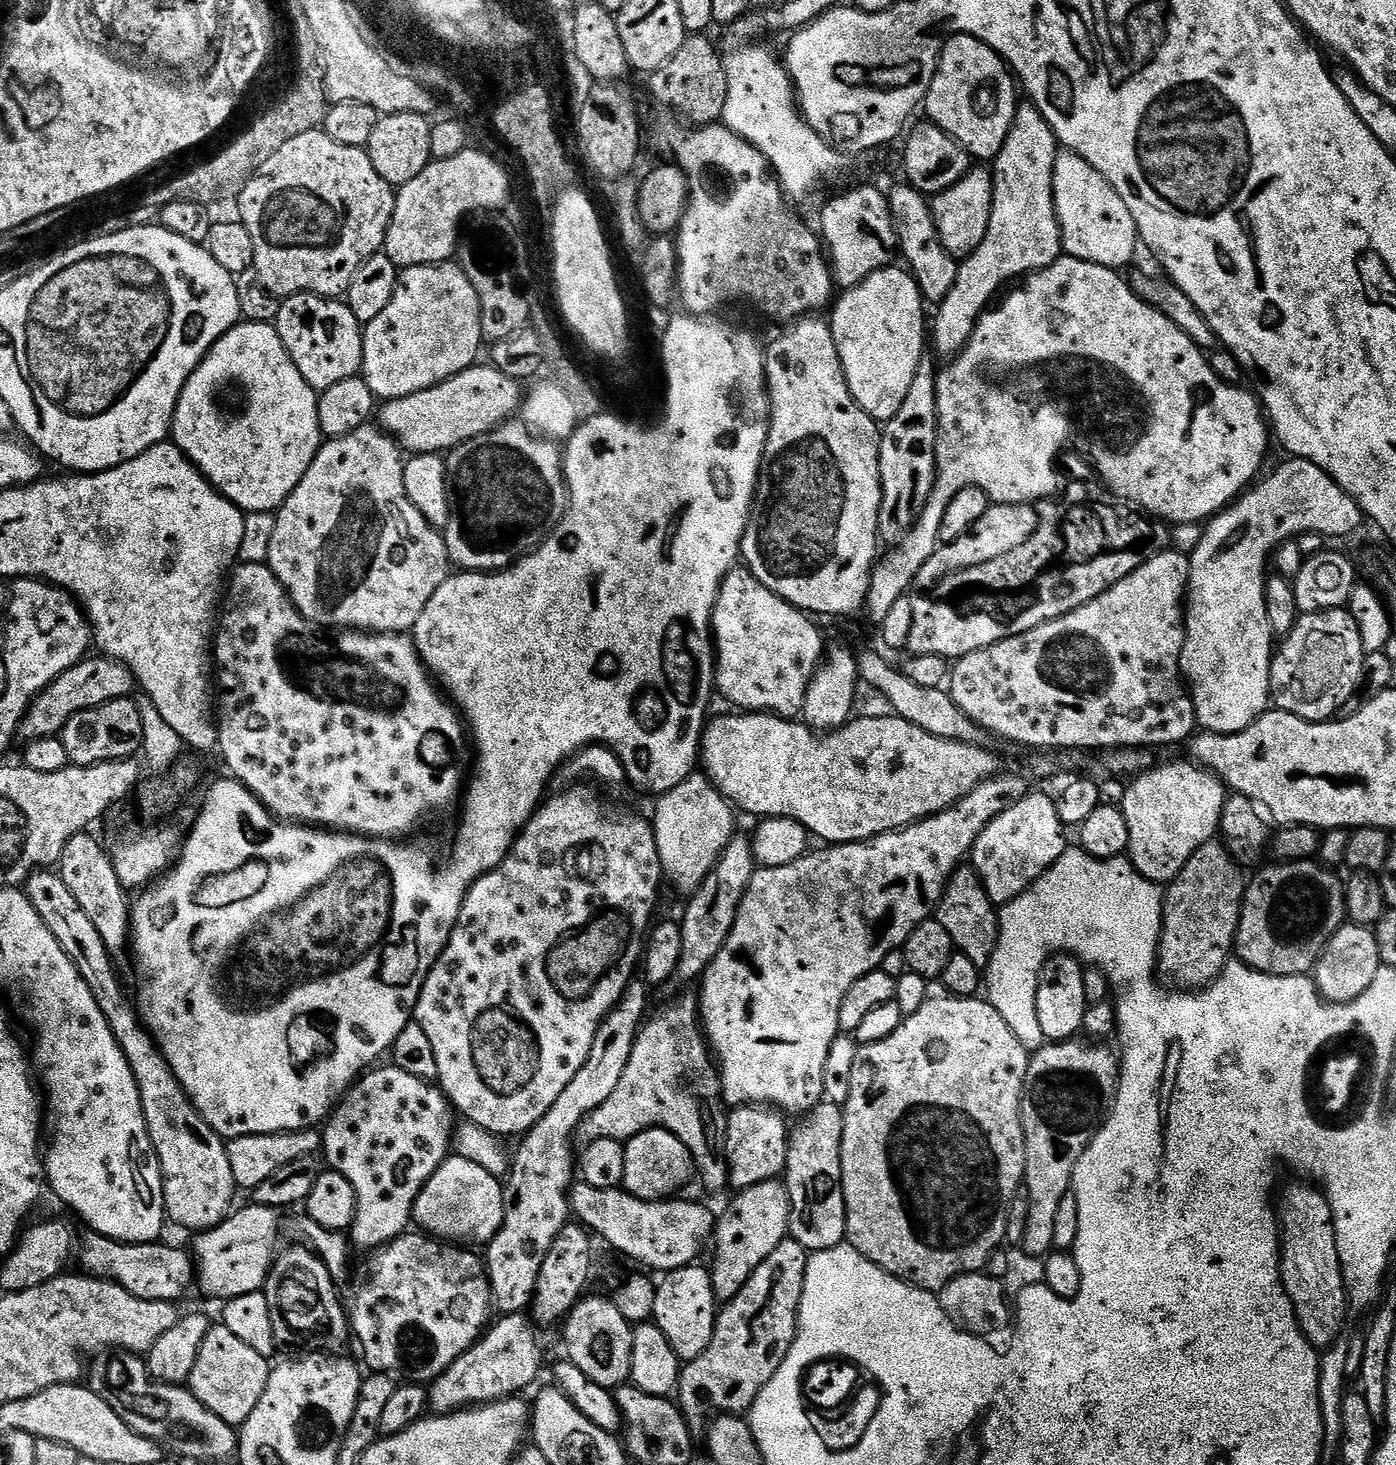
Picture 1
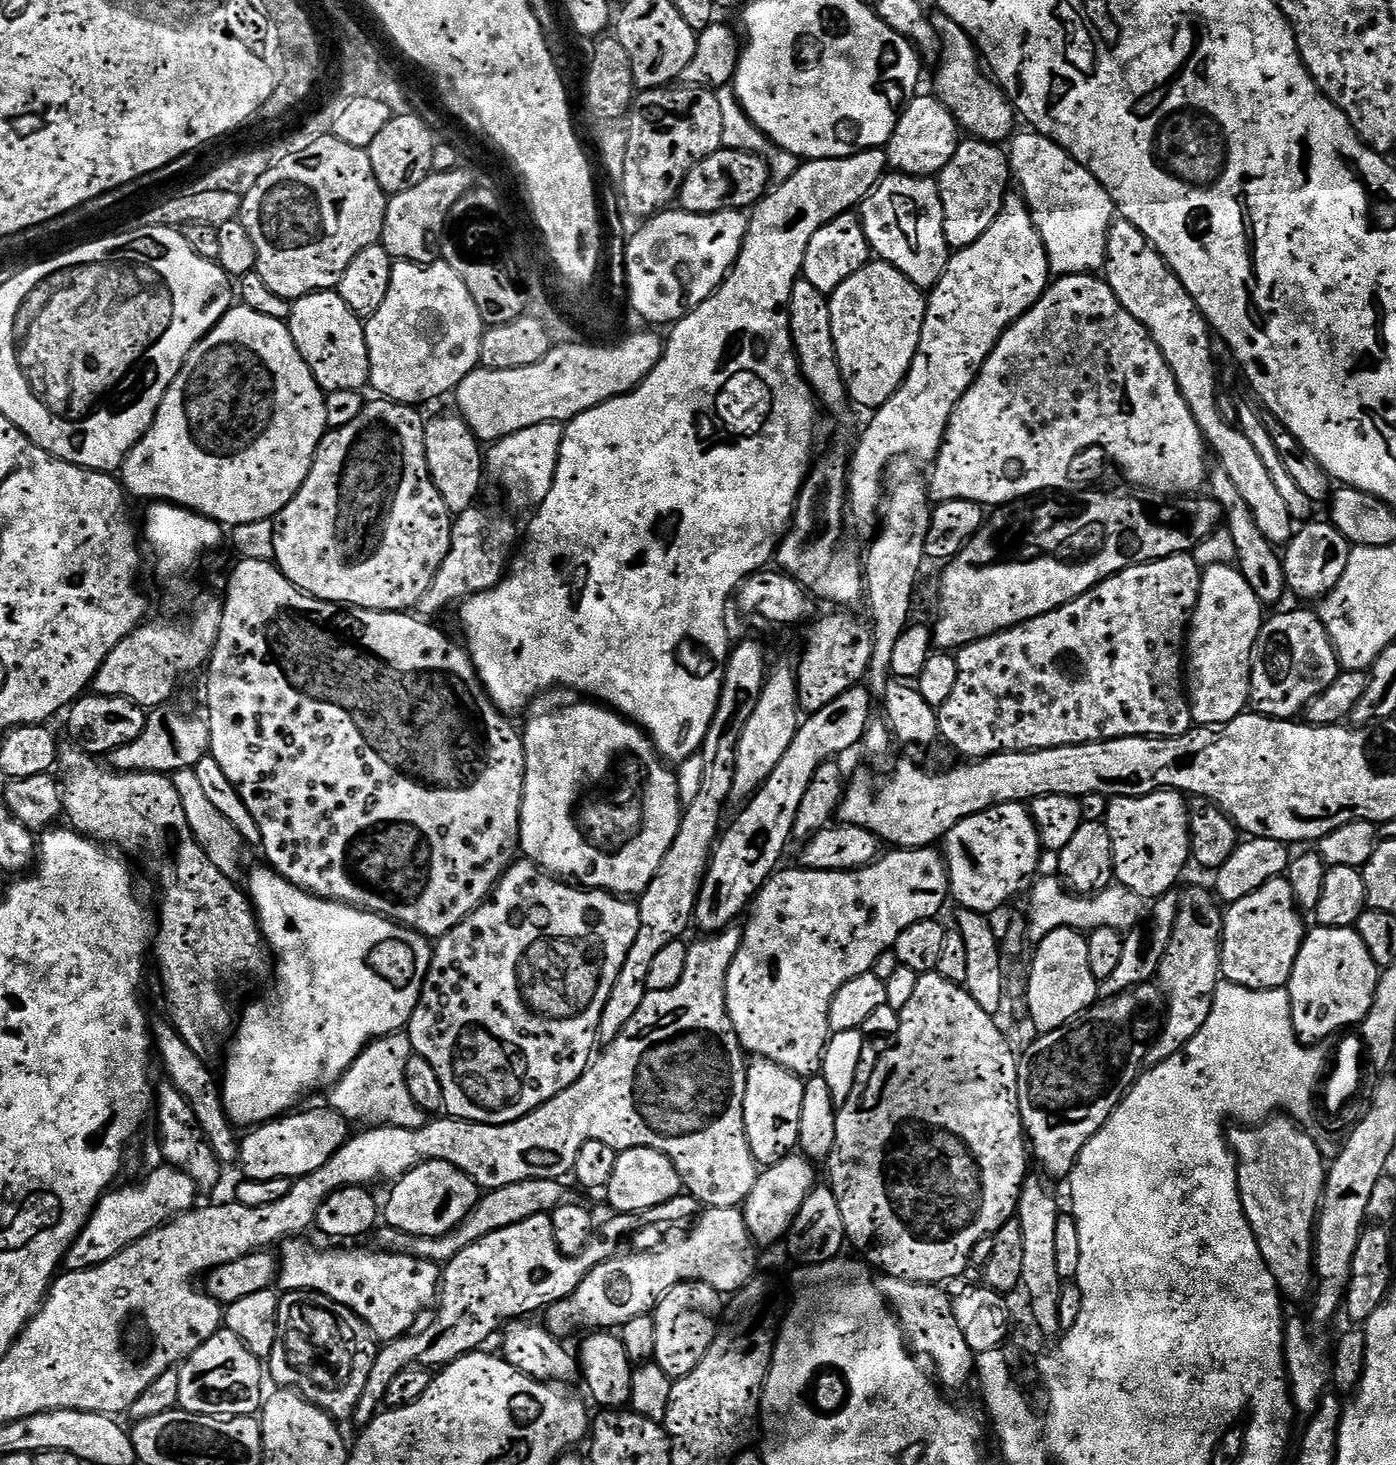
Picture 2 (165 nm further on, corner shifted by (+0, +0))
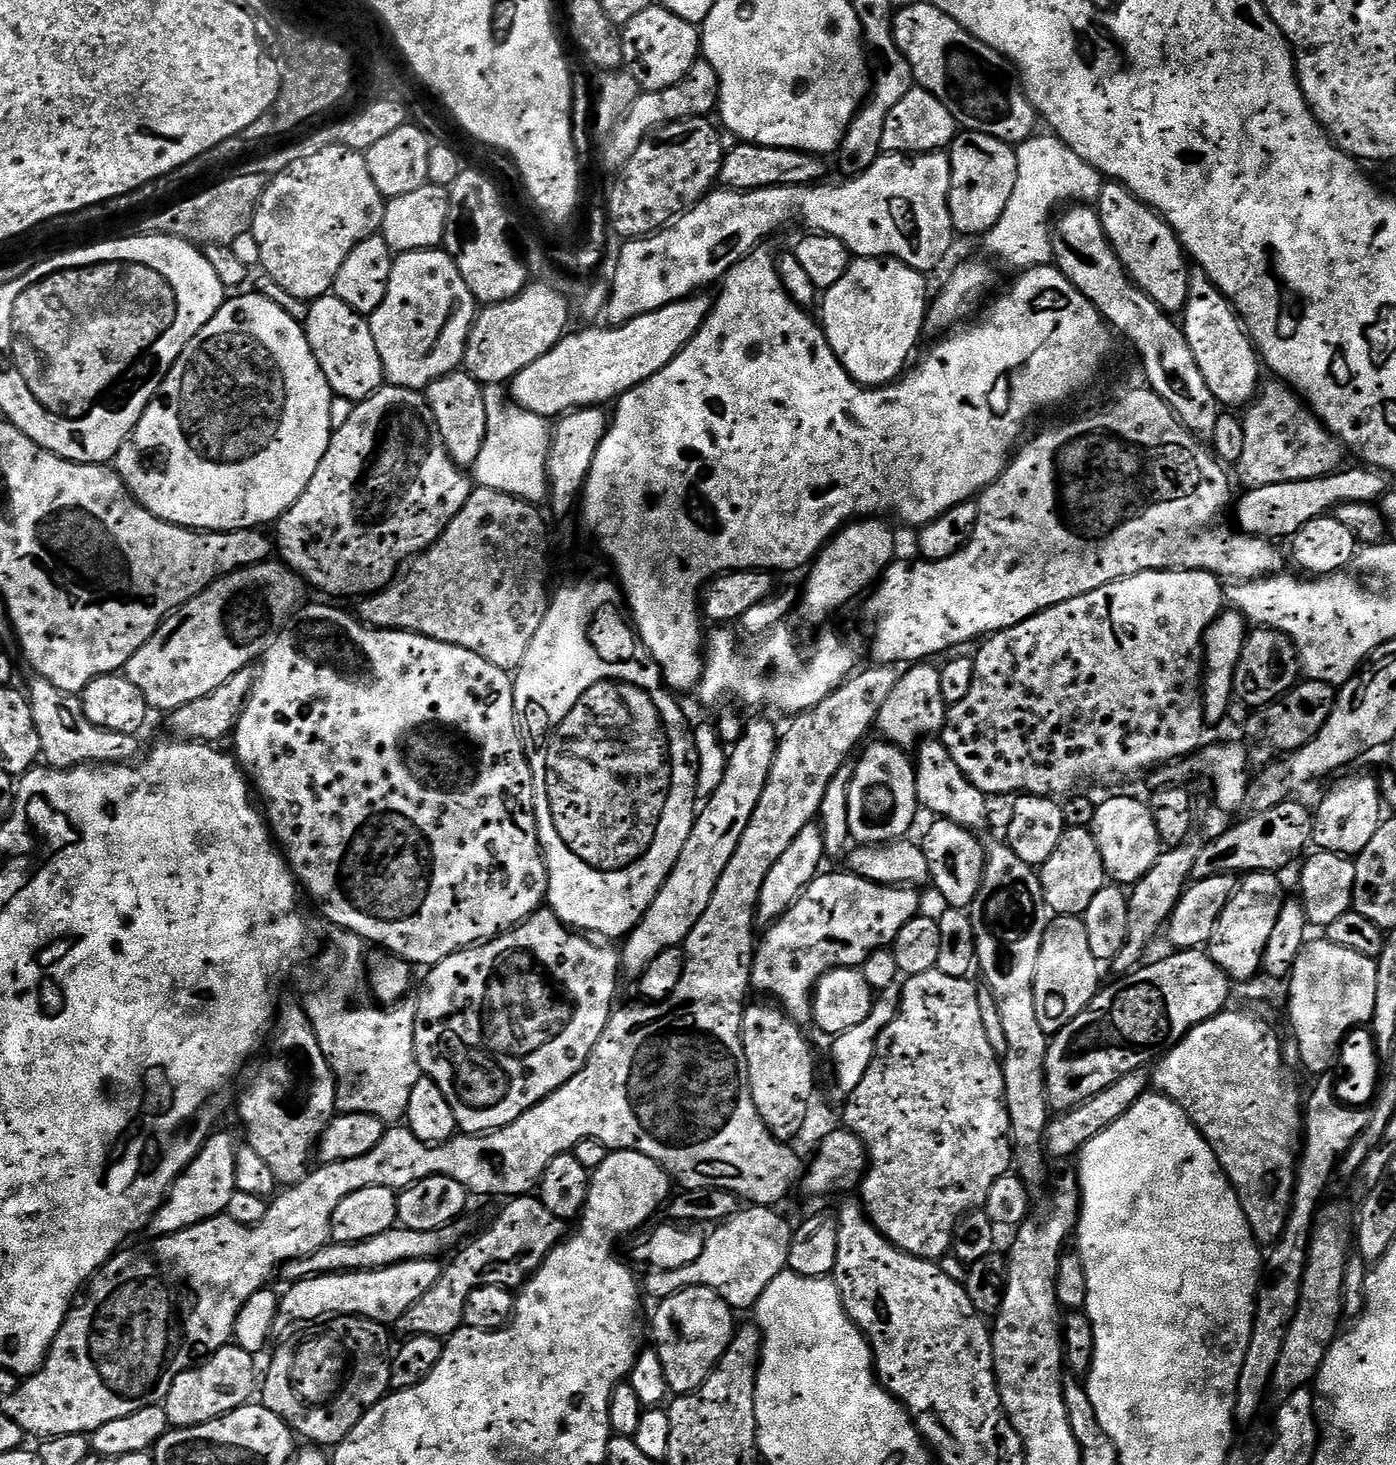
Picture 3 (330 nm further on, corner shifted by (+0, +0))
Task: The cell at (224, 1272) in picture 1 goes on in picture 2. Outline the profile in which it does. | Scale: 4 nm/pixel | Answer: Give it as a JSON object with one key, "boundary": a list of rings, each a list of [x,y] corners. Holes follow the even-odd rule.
{"boundary":[[[288,1238],[283,1241],[282,1247],[284,1249],[278,1252],[278,1288],[281,1293],[285,1292],[320,1292],[324,1296],[329,1296],[334,1302],[338,1302],[342,1306],[346,1306],[358,1318],[362,1318],[366,1322],[366,1326],[370,1326],[370,1330],[375,1334],[377,1341],[387,1342],[396,1340],[399,1336],[406,1335],[407,1332],[413,1331],[417,1327],[420,1315],[424,1311],[431,1309],[437,1303],[440,1295],[440,1281],[442,1279],[441,1265],[435,1264],[432,1260],[426,1258],[418,1258],[413,1256],[410,1252],[394,1252],[391,1250],[375,1250],[371,1252],[368,1248],[352,1248],[356,1246],[336,1246],[340,1248],[328,1248],[325,1252],[319,1252],[316,1248],[311,1248],[310,1245],[304,1241],[304,1238]]]}

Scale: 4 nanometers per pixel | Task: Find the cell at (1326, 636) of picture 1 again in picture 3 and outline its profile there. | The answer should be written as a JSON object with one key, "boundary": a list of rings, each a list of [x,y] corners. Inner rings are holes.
{"boundary":[[[1256,628],[1249,631],[1248,640],[1242,646],[1242,658],[1238,658],[1238,670],[1234,670],[1234,696],[1248,710],[1259,710],[1285,696],[1301,679],[1300,656],[1291,638],[1273,628]]]}

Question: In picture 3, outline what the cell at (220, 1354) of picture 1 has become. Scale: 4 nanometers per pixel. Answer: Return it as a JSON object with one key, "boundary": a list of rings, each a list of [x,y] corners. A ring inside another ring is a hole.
{"boundary":[[[229,1346],[218,1349],[203,1362],[178,1374],[162,1405],[168,1415],[169,1425],[172,1428],[193,1428],[249,1403],[258,1388],[256,1364],[252,1360],[255,1360],[253,1353]]]}

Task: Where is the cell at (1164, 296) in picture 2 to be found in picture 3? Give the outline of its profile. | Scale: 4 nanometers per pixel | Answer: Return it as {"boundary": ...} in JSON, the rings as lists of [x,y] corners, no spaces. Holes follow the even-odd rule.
{"boundary":[[[1115,182],[1104,183],[1094,207],[1100,213],[1102,230],[1114,254],[1118,254],[1132,281],[1163,312],[1183,313],[1187,302],[1190,260],[1172,227],[1149,204],[1143,204],[1128,188]]]}

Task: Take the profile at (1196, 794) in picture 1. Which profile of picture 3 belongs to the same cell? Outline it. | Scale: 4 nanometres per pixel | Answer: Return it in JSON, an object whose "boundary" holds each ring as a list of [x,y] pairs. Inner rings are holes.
{"boundary":[[[1112,796],[1109,800],[1100,800],[1096,806],[1094,822],[1091,826],[1098,850],[1102,850],[1102,862],[1109,877],[1117,885],[1131,886],[1158,862],[1162,845],[1158,828],[1154,826],[1151,807],[1132,796]]]}

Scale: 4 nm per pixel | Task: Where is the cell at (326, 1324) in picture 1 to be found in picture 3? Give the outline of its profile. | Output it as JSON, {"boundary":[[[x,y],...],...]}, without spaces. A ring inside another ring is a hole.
{"boundary":[[[338,1316],[323,1326],[308,1326],[301,1332],[304,1333],[286,1341],[273,1354],[268,1377],[265,1380],[263,1377],[258,1396],[264,1407],[278,1414],[278,1418],[282,1418],[282,1422],[286,1422],[301,1439],[304,1437],[307,1443],[320,1448],[335,1448],[390,1391],[394,1352],[390,1346],[389,1329],[376,1320],[367,1320],[365,1316]]]}

